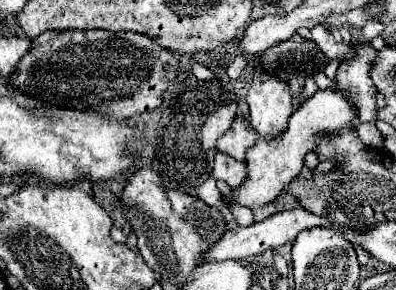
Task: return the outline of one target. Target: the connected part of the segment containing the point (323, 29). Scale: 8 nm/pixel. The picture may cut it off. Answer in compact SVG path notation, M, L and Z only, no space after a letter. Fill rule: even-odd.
M321 23L311 29L311 35L313 35L313 41L319 45L319 49L325 53L325 57L329 61L333 61L333 59L349 61L355 55L353 47L343 47L345 41L337 27L329 27L329 25Z

